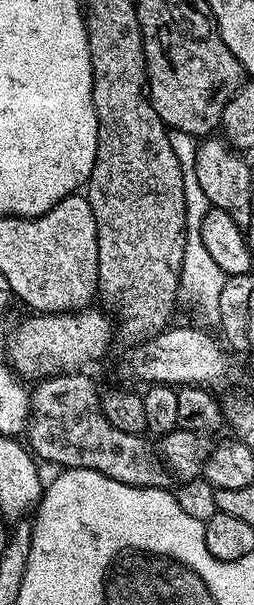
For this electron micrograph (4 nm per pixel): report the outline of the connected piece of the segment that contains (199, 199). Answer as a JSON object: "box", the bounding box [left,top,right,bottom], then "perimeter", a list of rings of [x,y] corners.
{"box":[170,131,226,310],"perimeter":[[[170,131],[171,150],[179,158],[179,166],[183,170],[183,194],[185,195],[185,245],[183,246],[183,266],[181,267],[181,288],[197,304],[209,310],[216,309],[219,294],[223,294],[226,275],[219,270],[218,264],[211,259],[207,246],[203,246],[201,223],[211,207],[207,194],[203,194],[203,186],[199,186],[199,178],[195,178],[195,154],[198,141],[186,132]]]}

